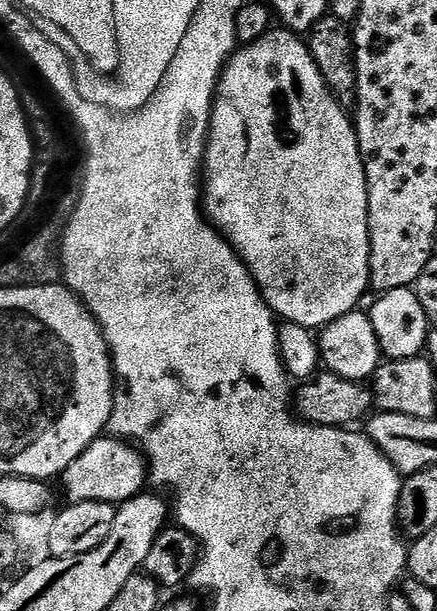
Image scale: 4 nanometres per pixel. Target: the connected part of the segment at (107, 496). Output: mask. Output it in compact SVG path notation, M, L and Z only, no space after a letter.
M103 435L72 459L70 466L62 472L60 484L69 504L99 501L117 507L147 488L148 462L141 449L113 435Z

